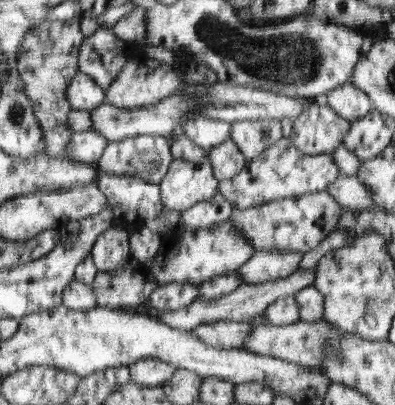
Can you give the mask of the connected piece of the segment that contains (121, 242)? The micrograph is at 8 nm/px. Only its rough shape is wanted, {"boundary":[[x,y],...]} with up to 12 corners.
{"boundary":[[115,222],[91,252],[100,272],[121,270],[132,253],[129,230]]}

